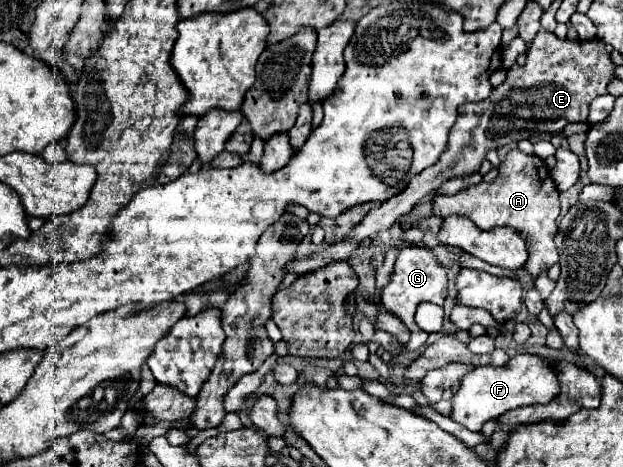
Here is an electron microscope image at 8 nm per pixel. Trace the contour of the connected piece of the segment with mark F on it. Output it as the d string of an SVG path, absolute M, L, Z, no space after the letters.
M517 353L509 359L505 367L475 367L461 379L459 391L453 395L453 409L451 419L467 427L469 431L481 431L483 423L497 419L505 411L527 407L527 405L545 405L559 393L557 373L549 367L549 361L531 355L531 353Z

